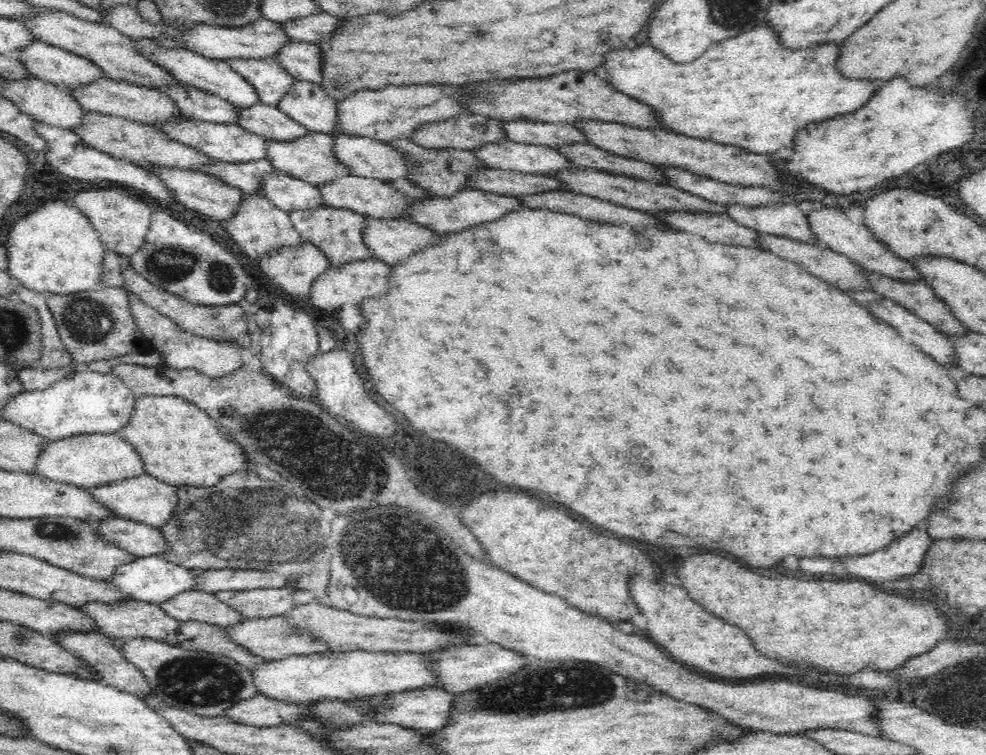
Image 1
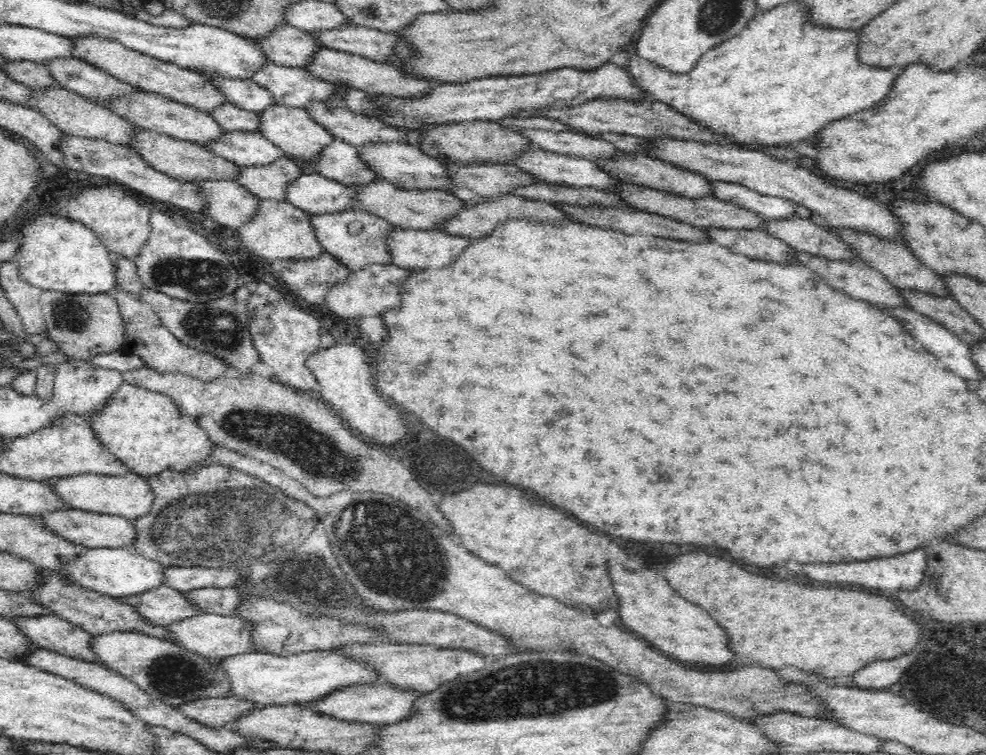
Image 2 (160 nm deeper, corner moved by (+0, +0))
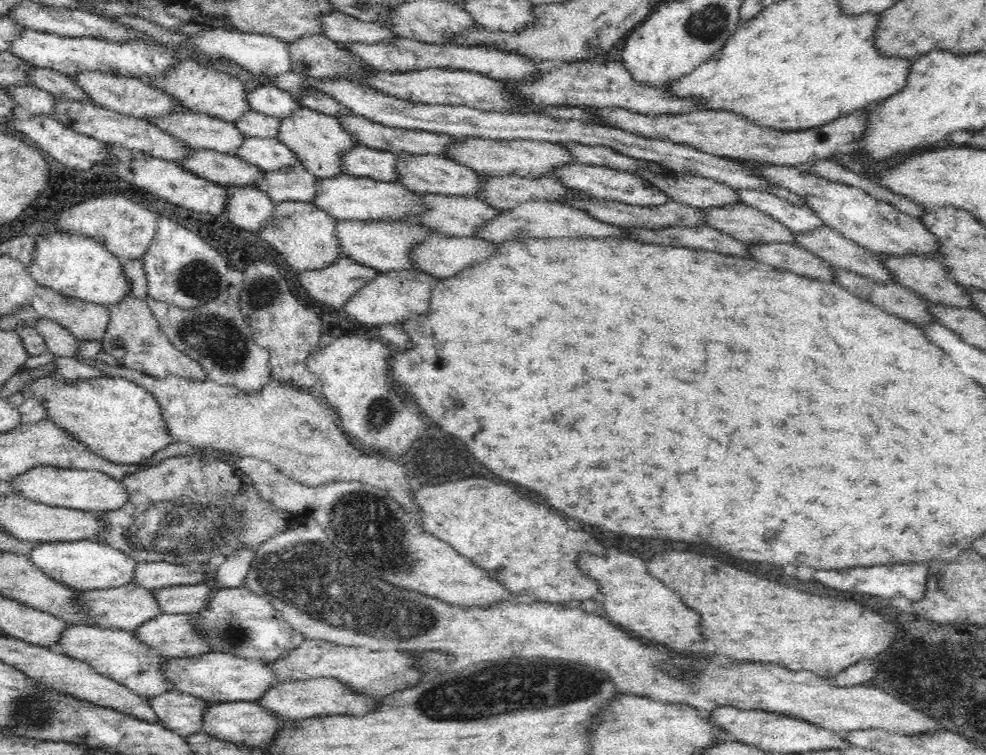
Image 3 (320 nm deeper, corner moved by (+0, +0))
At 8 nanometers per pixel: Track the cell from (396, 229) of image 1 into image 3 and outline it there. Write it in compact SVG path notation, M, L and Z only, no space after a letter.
M430 235L416 243L409 252L409 261L414 269L438 279L450 278L460 272L468 262L488 256L496 243L474 236L451 237Z

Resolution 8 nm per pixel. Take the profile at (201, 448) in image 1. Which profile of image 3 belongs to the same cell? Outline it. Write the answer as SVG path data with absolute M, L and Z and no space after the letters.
M54 370L48 376L32 380L24 386L22 394L26 398L32 394L44 396L48 418L68 429L96 455L118 464L145 467L154 456L178 444L164 421L163 408L156 396L121 377L108 376L82 385L70 385Z

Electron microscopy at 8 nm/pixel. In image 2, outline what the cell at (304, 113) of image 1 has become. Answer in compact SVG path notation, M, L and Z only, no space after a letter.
M311 100L308 101L303 109L308 116L312 116L314 120L318 121L322 128L325 128L332 136L351 144L352 146L361 147L367 142L388 142L400 141L414 146L419 146L421 141L422 132L405 132L404 128L389 128L385 124L381 124L381 120L367 118L356 111L346 107L330 107L325 100Z

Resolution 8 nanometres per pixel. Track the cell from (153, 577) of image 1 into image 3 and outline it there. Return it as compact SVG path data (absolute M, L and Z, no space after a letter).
M43 542L28 558L32 559L46 575L79 591L110 590L136 583L138 559L126 556L124 551L102 542Z

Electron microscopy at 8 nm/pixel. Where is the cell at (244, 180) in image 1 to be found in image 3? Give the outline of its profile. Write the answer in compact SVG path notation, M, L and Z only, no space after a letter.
M300 161L284 170L266 172L253 185L265 192L274 204L288 201L311 202L315 195L315 176Z

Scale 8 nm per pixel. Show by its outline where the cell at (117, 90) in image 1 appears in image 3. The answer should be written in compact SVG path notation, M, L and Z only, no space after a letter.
M178 108L163 117L150 115L144 119L195 149L212 149L232 154L244 140L233 122L184 108Z

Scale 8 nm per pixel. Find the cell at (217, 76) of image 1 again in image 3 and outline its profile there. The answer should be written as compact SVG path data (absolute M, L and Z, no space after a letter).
M261 84L256 90L246 91L245 104L249 110L279 119L302 107L291 94L266 84Z

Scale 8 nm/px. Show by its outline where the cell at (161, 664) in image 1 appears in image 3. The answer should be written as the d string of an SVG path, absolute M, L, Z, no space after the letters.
M69 625L56 651L71 658L86 661L98 673L116 682L124 683L130 690L144 697L156 698L160 694L177 692L176 683L172 683L164 671L164 666L173 658L169 658L148 643L144 643L134 631L94 625Z

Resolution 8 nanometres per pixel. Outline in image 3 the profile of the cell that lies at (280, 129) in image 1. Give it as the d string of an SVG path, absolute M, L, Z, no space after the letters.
M304 106L280 119L276 139L292 150L301 165L305 166L306 171L320 178L342 174L339 154L358 145L355 138L340 126L336 115L322 114Z

